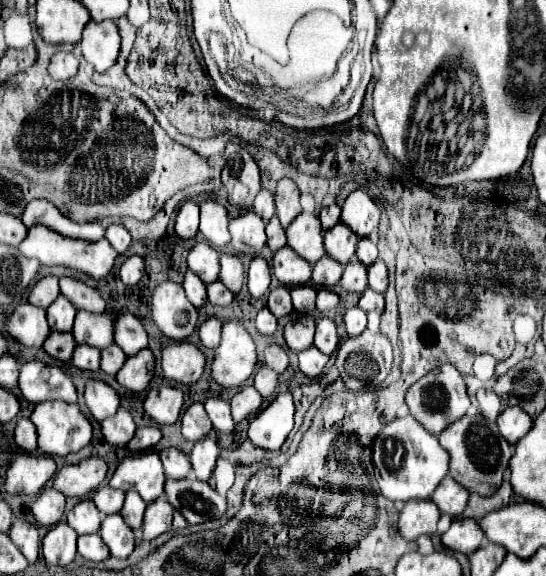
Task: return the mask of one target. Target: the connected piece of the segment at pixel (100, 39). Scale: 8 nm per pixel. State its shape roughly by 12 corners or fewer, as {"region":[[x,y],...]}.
{"region":[[88,21],[82,55],[98,73],[116,63],[120,35],[114,21]]}

